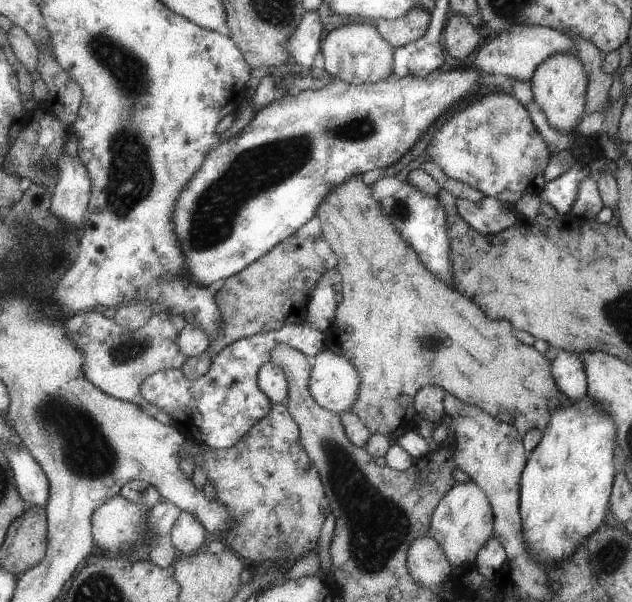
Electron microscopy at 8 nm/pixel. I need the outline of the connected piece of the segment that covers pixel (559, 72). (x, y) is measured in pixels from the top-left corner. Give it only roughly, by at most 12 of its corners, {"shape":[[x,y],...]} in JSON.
{"shape":[[555,53],[528,80],[548,123],[567,134],[583,114],[582,61]]}

